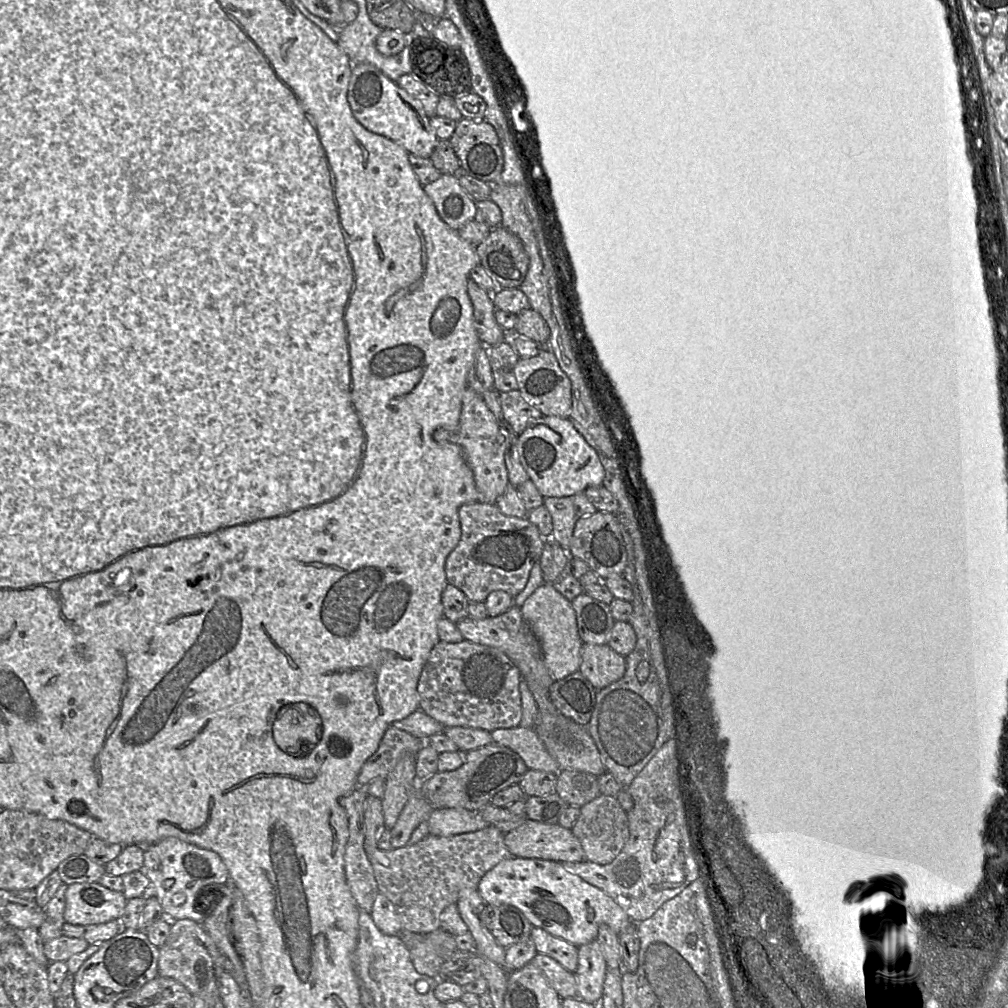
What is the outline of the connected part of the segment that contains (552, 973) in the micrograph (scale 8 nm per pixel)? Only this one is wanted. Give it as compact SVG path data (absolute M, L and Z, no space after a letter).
M537 953L530 963L541 971L561 999L577 997L574 973L566 970L556 960L540 953Z

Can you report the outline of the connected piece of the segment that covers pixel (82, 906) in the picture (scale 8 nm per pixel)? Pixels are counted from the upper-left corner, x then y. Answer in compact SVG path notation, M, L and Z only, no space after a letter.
M98 882L68 885L63 921L71 925L103 924L119 920L124 913L126 897Z

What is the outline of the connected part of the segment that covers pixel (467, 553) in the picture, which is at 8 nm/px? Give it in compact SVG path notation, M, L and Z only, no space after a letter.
M467 503L459 509L459 521L461 526L461 538L456 547L450 552L445 562L445 573L447 582L460 589L468 598L470 602L485 602L487 596L495 590L503 590L515 597L525 587L530 571L533 565L539 561L544 545L548 539L545 539L539 532L538 528L532 524L527 517L517 518L513 516L504 515L496 505L496 503Z

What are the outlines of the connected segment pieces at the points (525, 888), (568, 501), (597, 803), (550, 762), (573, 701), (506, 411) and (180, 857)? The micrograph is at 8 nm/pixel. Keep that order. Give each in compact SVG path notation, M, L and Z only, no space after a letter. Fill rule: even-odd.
M510 857L482 877L477 891L487 905L514 906L533 927L542 928L576 947L596 940L603 924L618 936L633 922L610 896L567 871L561 863L551 860Z
M573 496L545 497L543 504L551 514L552 534L550 539L557 542L565 551L568 551L576 520Z
M600 794L580 807L580 815L571 831L581 843L585 861L609 864L619 855L629 838L627 812L621 807L617 796Z
M517 726L491 732L492 742L516 752L530 770L556 773L561 770L551 757L534 728Z
M580 671L555 681L548 695L555 708L565 717L587 726L596 702L597 689Z
M518 389L499 393L499 402L505 421L518 436L528 425L544 416L522 398Z
M166 837L150 846L144 846L144 863L140 871L151 881L148 894L157 897L170 921L191 919L198 924L204 922L202 900L213 885L227 883L228 869L222 858L214 851L187 843L176 837ZM206 889L208 889L206 891ZM205 891L205 892L204 892Z

